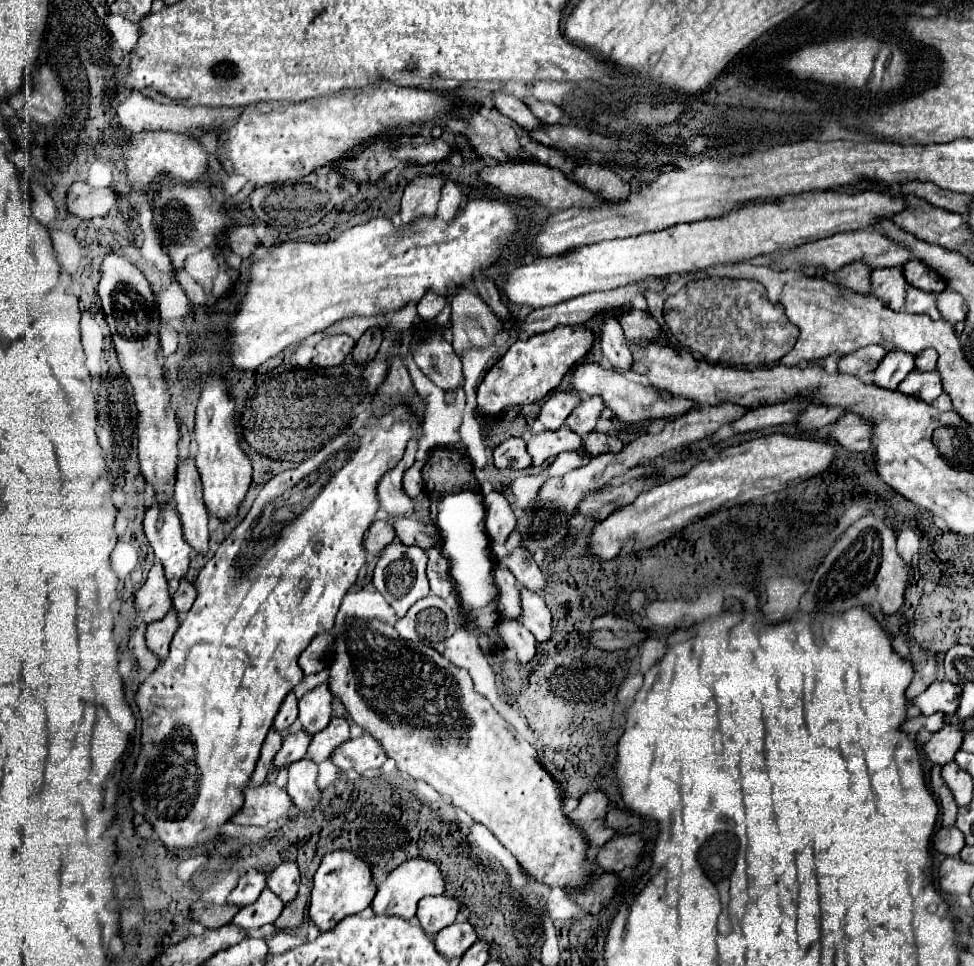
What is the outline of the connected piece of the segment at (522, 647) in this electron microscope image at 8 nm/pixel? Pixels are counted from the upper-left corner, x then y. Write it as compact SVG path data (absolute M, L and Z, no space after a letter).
M500 615L496 631L498 631L498 637L504 641L504 645L516 653L520 663L528 663L534 657L536 639L534 635L530 635L528 629L522 627L518 619L504 619Z

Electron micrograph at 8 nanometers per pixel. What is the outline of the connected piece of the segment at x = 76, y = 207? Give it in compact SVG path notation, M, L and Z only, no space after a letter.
M74 183L68 189L68 211L80 219L106 217L118 203L118 195L112 189L94 189L88 183Z

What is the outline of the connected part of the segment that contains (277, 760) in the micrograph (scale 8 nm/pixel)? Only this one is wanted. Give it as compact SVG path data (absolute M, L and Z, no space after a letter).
M304 731L284 737L284 745L274 757L274 769L284 769L290 763L296 763L298 759L304 759L304 755L308 751L308 745L310 745L310 737Z

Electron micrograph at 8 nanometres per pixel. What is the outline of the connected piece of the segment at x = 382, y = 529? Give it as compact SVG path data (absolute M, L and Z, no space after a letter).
M374 521L374 525L370 525L370 529L366 531L366 539L364 539L364 549L368 555L376 555L382 553L382 549L394 539L394 527L388 521Z

